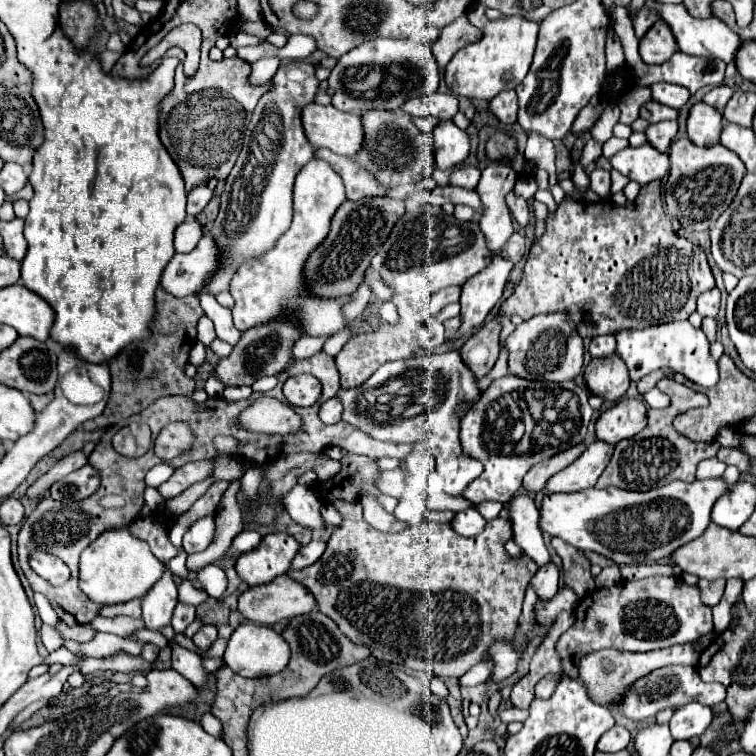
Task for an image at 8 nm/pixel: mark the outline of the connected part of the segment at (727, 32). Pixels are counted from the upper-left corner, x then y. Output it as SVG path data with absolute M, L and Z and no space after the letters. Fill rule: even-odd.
M661 5L659 7L661 11L661 19L669 23L675 39L677 39L677 45L679 45L679 51L681 53L687 53L687 55L711 55L711 57L717 57L717 59L723 59L725 63L733 63L733 57L735 57L735 51L739 49L741 41L737 37L737 33L733 33L721 19L717 17L709 17L709 19L695 19L691 17L683 5Z

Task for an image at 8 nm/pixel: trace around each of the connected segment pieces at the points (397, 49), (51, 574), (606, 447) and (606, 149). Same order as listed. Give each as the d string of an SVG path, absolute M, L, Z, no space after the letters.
M375 37L357 49L345 53L327 79L335 89L333 105L341 111L397 111L401 105L417 95L429 95L439 89L439 69L431 45L417 39Z
M33 551L29 555L29 563L43 579L58 581L58 586L64 584L70 577L70 569L67 569L67 565L59 557L55 557L51 553Z
M605 441L591 443L579 459L575 459L571 465L555 473L547 481L547 491L551 493L575 493L589 489L597 483L599 475L605 471L607 463L611 461L613 445Z
M611 137L605 145L603 145L603 157L613 157L617 151L621 151L621 149L625 149L629 145L629 141L627 139L619 139L619 137Z

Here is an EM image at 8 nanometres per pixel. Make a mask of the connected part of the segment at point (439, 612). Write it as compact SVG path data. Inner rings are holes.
M331 501L331 505L337 507L343 523L333 531L321 559L311 567L289 571L289 577L303 583L315 595L319 611L331 617L353 643L369 647L377 659L403 663L413 671L459 679L489 655L493 641L513 639L525 589L539 567L529 557L509 557L505 553L503 545L511 539L509 519L497 517L489 521L479 537L461 537L449 523L439 525L431 521L399 533L381 533L365 523L359 501Z

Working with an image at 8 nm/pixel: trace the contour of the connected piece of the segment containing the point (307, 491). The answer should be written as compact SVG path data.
M297 483L291 491L287 491L281 497L281 505L283 509L291 515L291 519L303 527L309 529L325 529L325 523L319 515L319 507L321 507L321 499L319 493L313 485L307 483Z

